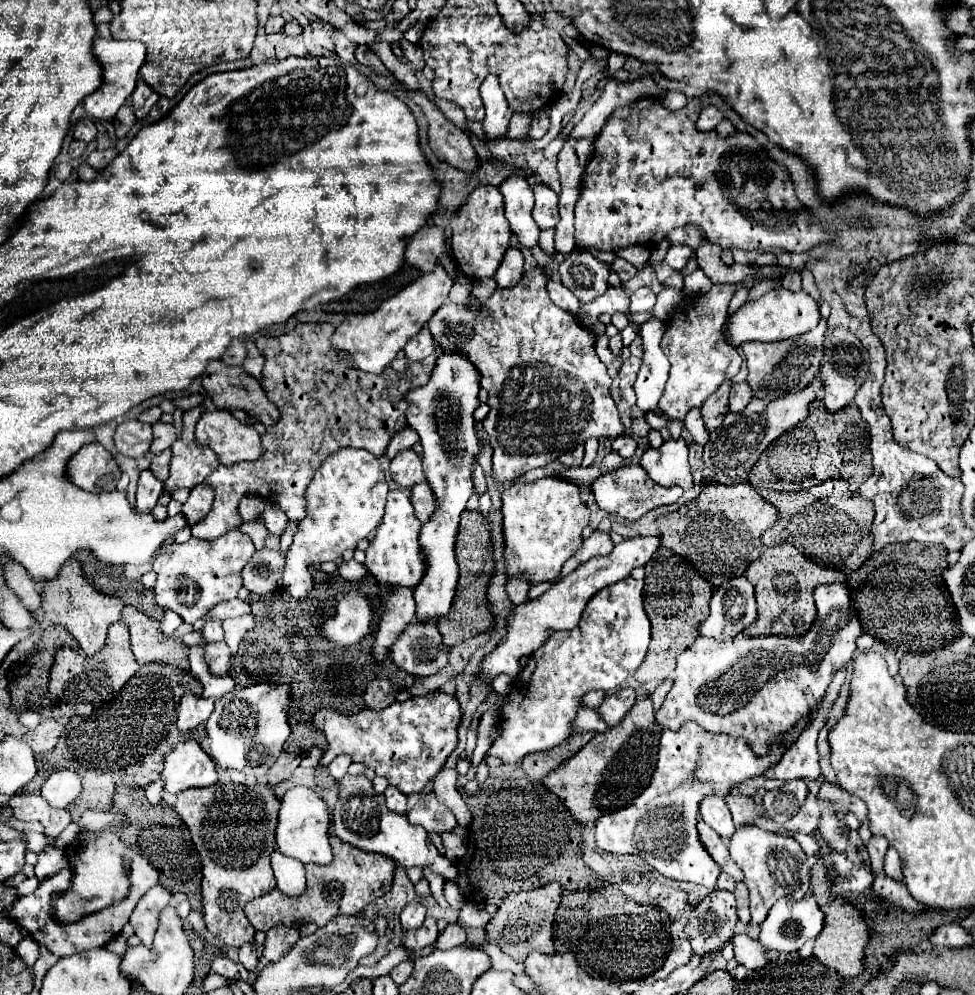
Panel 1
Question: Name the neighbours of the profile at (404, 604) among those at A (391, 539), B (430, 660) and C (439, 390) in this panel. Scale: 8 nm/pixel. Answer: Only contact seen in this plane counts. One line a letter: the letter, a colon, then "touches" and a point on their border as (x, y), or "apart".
A: touches (398, 587)
B: touches (399, 636)
C: touches (415, 605)

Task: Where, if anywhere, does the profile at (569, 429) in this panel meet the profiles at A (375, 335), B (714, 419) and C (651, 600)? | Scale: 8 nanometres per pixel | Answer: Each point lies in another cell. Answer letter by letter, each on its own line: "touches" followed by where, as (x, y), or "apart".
A: touches (435, 311)
B: apart
C: apart

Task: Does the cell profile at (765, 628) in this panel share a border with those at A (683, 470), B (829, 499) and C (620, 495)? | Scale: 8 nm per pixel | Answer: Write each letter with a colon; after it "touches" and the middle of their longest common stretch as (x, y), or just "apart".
A: apart
B: touches (811, 559)
C: apart

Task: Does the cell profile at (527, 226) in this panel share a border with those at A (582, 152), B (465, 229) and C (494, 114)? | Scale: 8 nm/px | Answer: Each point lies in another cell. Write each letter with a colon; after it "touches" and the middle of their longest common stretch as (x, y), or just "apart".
A: apart
B: touches (504, 209)
C: apart

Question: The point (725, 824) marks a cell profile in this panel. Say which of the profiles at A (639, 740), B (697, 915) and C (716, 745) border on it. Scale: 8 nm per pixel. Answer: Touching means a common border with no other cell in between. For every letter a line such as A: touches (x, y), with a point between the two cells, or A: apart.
A: apart
B: apart
C: touches (704, 799)

